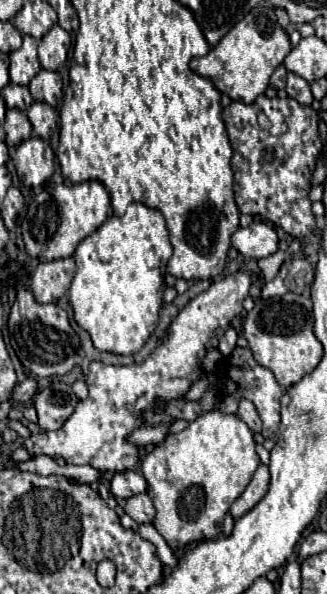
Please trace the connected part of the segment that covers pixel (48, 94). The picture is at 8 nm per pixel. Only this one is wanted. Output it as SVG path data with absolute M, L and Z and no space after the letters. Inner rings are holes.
M41 69L29 83L29 91L35 101L43 101L53 109L59 105L63 97L63 83L59 73Z

